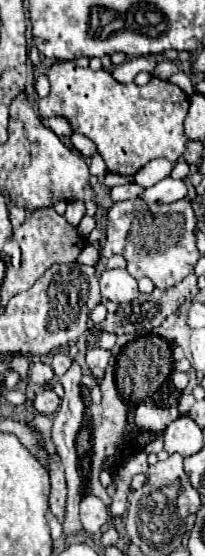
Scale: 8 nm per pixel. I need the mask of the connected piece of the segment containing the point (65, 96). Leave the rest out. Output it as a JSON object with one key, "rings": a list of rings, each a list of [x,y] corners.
{"rings":[[[57,61],[49,73],[51,93],[39,99],[43,119],[61,115],[71,123],[75,133],[89,137],[103,157],[109,173],[133,177],[143,165],[165,157],[171,163],[185,151],[187,135],[183,121],[189,111],[189,97],[173,83],[151,77],[147,85],[117,83],[107,71],[77,67],[75,61]]]}

